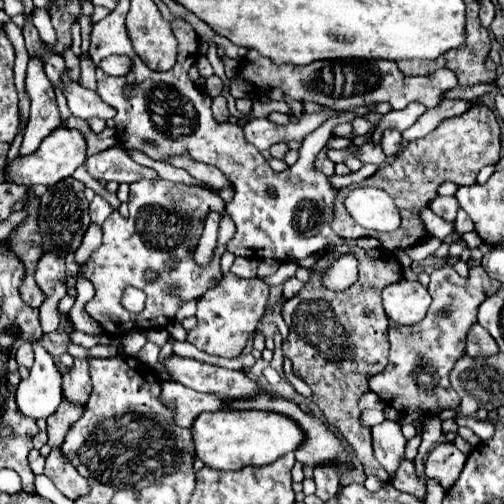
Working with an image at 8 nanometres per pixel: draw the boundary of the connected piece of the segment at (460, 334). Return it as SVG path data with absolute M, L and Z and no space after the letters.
M447 264L447 276L441 274L435 300L421 324L415 324L413 328L401 328L393 322L389 324L389 364L381 374L373 376L371 390L401 414L415 412L417 408L431 412L457 408L461 398L453 390L449 374L453 364L465 354L465 338L469 328L477 322L477 308L489 294L497 292L499 286L501 282L489 278L483 266L473 266L465 280Z

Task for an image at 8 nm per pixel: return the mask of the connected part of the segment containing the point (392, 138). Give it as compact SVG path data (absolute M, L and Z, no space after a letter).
M389 128L383 132L381 136L381 146L383 146L383 152L387 156L393 156L401 150L401 132L395 130L395 128Z

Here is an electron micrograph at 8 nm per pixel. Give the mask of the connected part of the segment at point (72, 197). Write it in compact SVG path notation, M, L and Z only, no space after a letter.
M65 178L57 182L55 186L47 188L47 192L41 196L39 206L39 232L43 236L43 252L53 252L57 256L67 256L69 252L75 252L81 246L81 240L91 224L89 220L89 202L83 196L85 184L75 178Z

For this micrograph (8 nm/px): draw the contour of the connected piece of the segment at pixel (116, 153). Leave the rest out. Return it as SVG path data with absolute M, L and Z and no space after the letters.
M107 148L95 156L87 158L87 172L97 180L97 182L127 182L133 184L141 178L159 178L155 170L145 168L137 162L133 162L121 148Z

